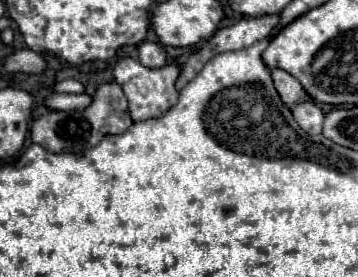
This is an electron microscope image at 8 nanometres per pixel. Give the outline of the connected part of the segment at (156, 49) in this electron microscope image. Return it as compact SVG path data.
M141 42L139 44L139 62L143 66L149 66L149 68L165 66L165 62L167 62L165 48L161 44L155 44L155 42Z

